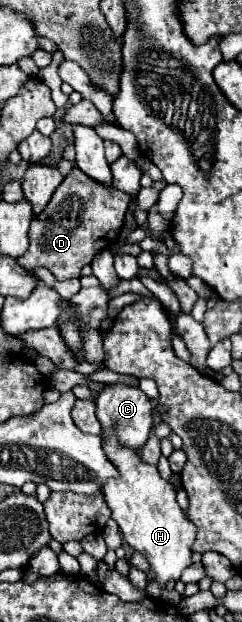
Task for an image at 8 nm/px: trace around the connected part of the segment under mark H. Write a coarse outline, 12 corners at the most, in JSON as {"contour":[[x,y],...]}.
{"contour":[[102,436],[120,470],[104,498],[154,572],[150,598],[192,566],[196,526],[138,452]]}

